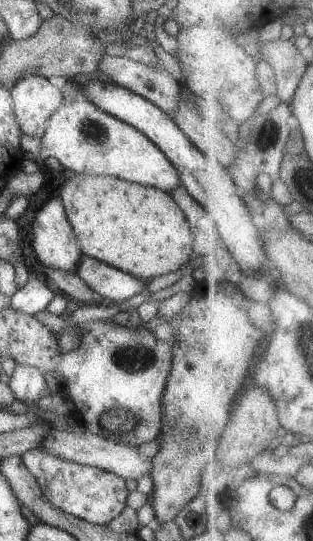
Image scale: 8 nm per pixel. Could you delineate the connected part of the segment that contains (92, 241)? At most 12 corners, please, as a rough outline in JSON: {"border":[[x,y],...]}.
{"border":[[76,174],[60,197],[84,256],[143,281],[200,258],[164,190]]}

